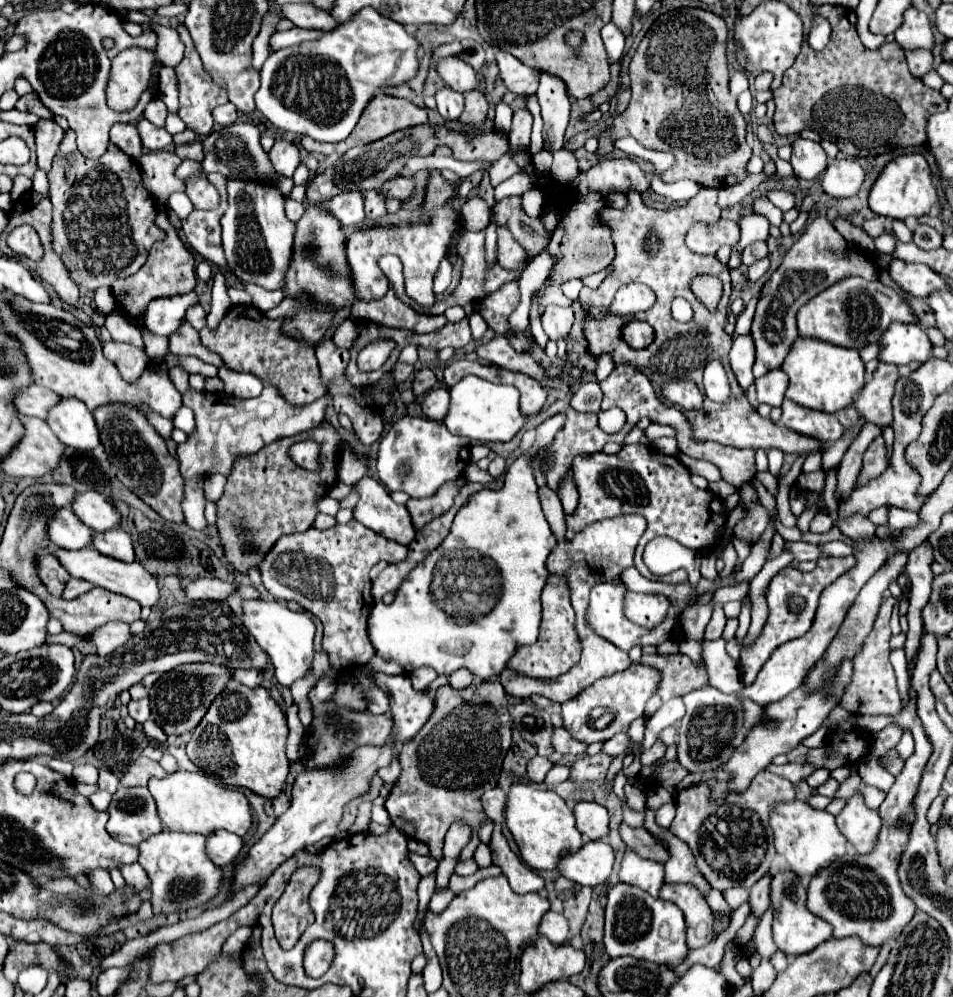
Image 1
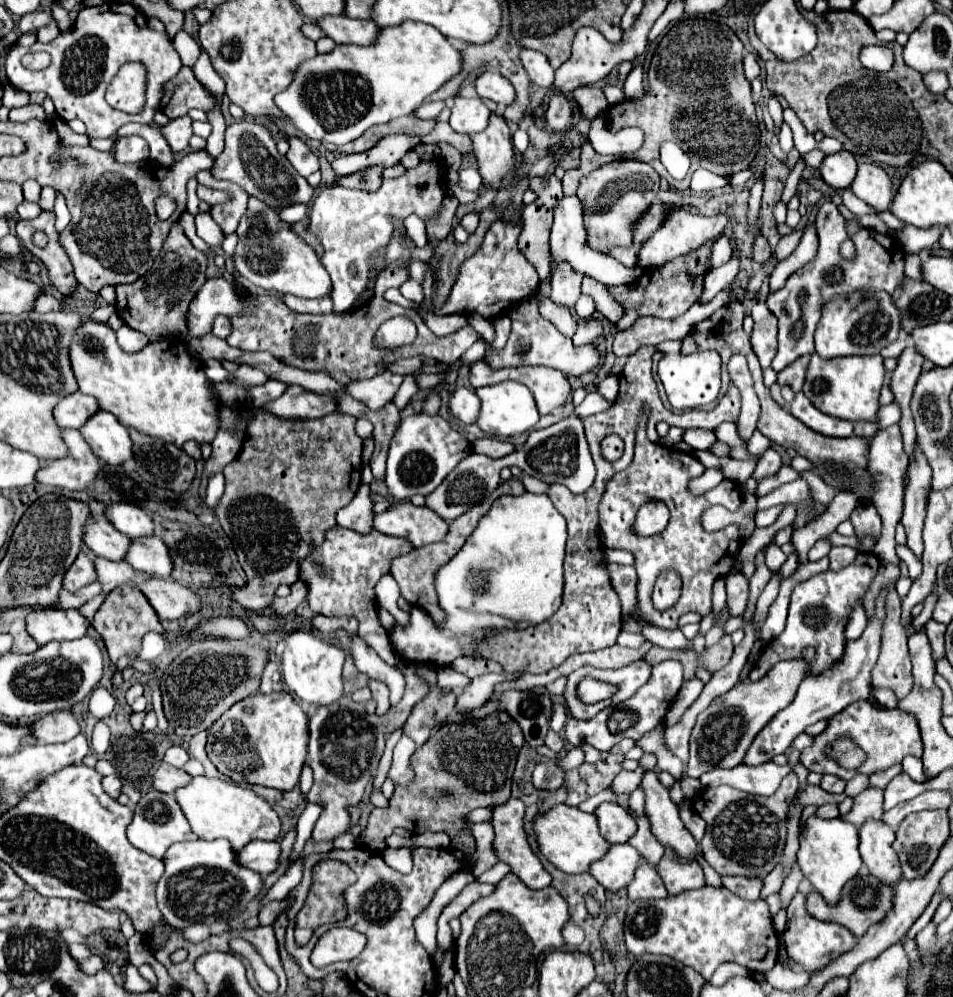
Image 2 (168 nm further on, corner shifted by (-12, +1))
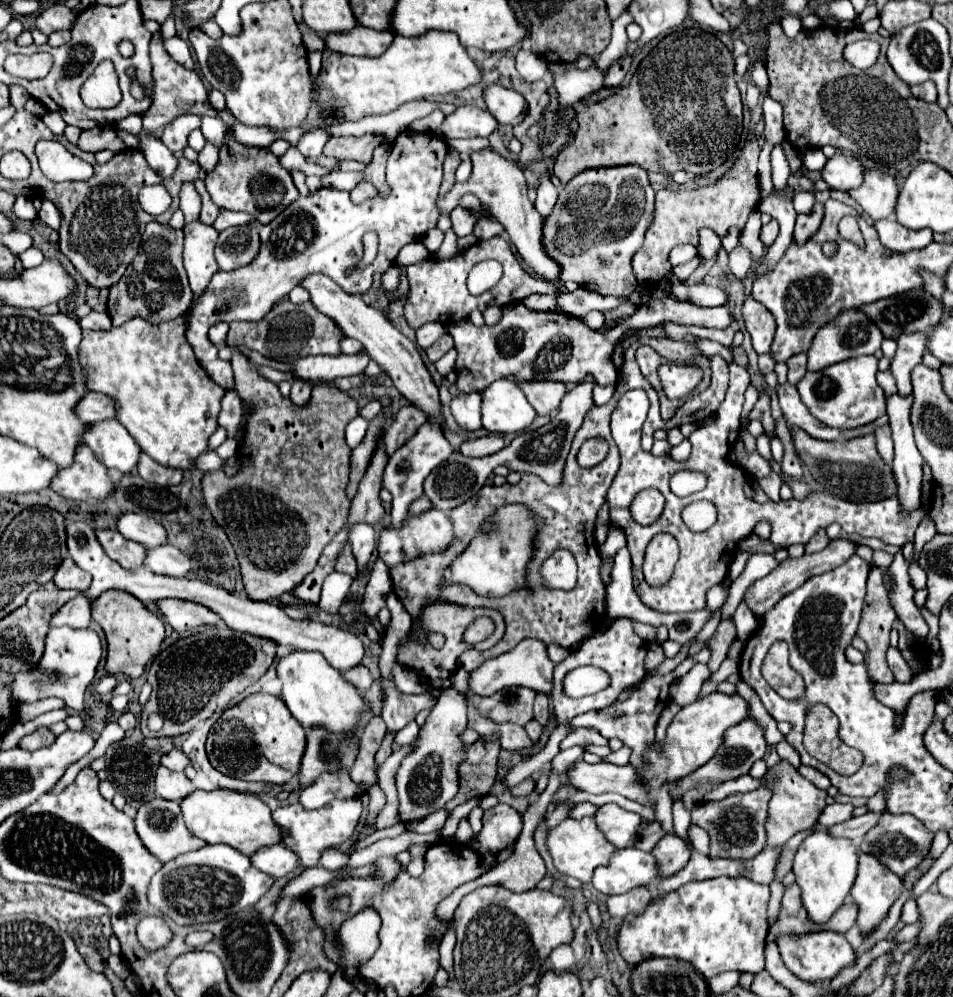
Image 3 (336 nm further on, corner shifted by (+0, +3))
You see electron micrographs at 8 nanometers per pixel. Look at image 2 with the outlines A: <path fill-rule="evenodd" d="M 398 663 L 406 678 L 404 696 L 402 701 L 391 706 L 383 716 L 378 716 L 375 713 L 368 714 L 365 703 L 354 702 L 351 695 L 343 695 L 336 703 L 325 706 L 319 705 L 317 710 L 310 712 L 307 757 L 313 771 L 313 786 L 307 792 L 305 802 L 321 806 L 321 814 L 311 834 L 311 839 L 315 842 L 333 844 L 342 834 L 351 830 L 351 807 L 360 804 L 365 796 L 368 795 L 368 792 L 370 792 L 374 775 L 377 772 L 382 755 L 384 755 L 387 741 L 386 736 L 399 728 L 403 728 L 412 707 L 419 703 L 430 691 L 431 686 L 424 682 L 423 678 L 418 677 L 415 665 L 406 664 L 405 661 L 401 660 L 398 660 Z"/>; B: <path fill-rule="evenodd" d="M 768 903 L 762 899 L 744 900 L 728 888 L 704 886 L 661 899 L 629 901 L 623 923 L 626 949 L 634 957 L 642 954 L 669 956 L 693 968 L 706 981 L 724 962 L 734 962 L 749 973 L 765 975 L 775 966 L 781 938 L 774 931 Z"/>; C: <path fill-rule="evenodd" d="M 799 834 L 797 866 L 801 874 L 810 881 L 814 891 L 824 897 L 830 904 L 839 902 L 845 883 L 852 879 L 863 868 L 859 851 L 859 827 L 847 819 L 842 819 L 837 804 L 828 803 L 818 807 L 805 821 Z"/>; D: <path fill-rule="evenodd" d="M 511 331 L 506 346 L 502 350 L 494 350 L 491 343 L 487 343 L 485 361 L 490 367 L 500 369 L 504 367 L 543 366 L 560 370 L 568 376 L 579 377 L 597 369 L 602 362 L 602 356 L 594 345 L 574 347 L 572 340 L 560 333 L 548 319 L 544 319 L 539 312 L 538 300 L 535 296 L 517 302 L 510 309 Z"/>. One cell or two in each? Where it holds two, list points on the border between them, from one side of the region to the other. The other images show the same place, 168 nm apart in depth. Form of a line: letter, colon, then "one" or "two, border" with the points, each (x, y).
A: one
B: one
C: two, border (815, 815), (828, 818), (840, 817)
D: one

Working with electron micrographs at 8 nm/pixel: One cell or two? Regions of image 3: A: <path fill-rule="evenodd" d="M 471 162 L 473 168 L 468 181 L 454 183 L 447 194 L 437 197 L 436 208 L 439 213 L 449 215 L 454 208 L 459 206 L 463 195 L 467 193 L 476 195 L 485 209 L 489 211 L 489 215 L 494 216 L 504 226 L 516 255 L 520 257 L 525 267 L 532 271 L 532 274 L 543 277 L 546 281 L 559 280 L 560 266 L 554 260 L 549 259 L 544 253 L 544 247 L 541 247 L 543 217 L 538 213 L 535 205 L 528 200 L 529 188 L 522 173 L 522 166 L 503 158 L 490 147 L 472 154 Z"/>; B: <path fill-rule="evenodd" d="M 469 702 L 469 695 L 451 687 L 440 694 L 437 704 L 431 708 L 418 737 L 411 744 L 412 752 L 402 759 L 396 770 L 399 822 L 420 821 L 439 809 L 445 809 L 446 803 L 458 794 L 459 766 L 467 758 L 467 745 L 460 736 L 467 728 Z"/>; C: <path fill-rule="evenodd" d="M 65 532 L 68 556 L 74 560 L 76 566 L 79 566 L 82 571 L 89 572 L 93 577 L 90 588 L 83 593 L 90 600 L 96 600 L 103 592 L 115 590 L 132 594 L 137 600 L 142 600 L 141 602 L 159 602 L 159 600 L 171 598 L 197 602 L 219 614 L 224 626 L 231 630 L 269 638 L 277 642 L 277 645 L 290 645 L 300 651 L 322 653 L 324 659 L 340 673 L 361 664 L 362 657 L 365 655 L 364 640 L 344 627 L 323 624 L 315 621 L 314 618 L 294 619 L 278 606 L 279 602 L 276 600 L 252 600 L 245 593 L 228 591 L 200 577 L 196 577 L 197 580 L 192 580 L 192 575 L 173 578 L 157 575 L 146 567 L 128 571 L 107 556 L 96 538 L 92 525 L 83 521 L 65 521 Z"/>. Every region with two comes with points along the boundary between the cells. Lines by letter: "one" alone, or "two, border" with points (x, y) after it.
A: one
B: one
C: one

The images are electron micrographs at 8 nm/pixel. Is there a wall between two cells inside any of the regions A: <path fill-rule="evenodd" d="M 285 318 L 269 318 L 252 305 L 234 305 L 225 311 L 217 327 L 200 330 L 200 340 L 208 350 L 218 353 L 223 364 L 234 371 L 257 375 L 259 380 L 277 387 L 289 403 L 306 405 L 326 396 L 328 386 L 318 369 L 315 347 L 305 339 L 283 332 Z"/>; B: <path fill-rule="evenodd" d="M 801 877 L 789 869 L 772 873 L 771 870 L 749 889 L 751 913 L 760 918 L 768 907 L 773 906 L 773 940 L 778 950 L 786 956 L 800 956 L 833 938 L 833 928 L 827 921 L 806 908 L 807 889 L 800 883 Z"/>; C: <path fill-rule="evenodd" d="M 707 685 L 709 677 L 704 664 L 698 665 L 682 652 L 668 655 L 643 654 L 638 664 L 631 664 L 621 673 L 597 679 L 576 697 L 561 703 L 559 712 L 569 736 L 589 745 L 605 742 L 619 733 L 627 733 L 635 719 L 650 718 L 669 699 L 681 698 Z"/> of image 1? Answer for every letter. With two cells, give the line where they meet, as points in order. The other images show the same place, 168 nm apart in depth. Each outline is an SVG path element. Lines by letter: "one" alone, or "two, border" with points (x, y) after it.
A: one
B: two, border (773, 873), (770, 883), (771, 905)
C: two, border (638, 662), (653, 666), (660, 674), (660, 681), (654, 694), (645, 703), (644, 716)

